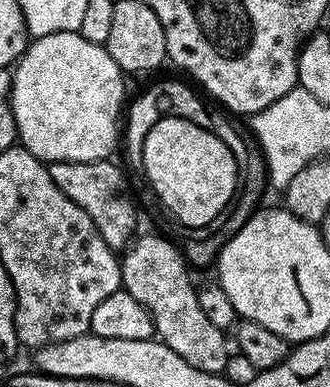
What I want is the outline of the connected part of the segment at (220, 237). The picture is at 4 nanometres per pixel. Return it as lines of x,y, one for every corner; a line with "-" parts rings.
208,107
208,129
222,142
226,142
230,154
234,154
236,189
230,198
230,202
226,202
226,206
218,214
215,223
198,226
197,228
191,228
185,224
173,227
174,230
170,233
170,239
179,248
185,260
188,261
193,269
204,268
207,264
215,265
217,263
224,243
234,234
238,234
238,230
242,230
242,226
252,217
253,212
261,207
262,201
260,199
264,196
264,188
266,189
265,169
263,167
255,168
252,165
252,152
248,149
248,144
244,141
243,134
227,120
229,117
223,111
220,111
221,113
219,111
215,107

